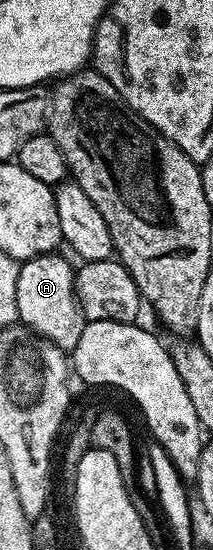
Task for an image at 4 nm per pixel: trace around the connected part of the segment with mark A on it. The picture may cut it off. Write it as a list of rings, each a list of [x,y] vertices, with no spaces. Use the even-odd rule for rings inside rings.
[[[58,252],[42,253],[40,257],[31,257],[20,264],[17,275],[18,320],[64,351],[74,351],[88,320],[83,316],[79,297],[75,293],[76,270],[59,256]]]

